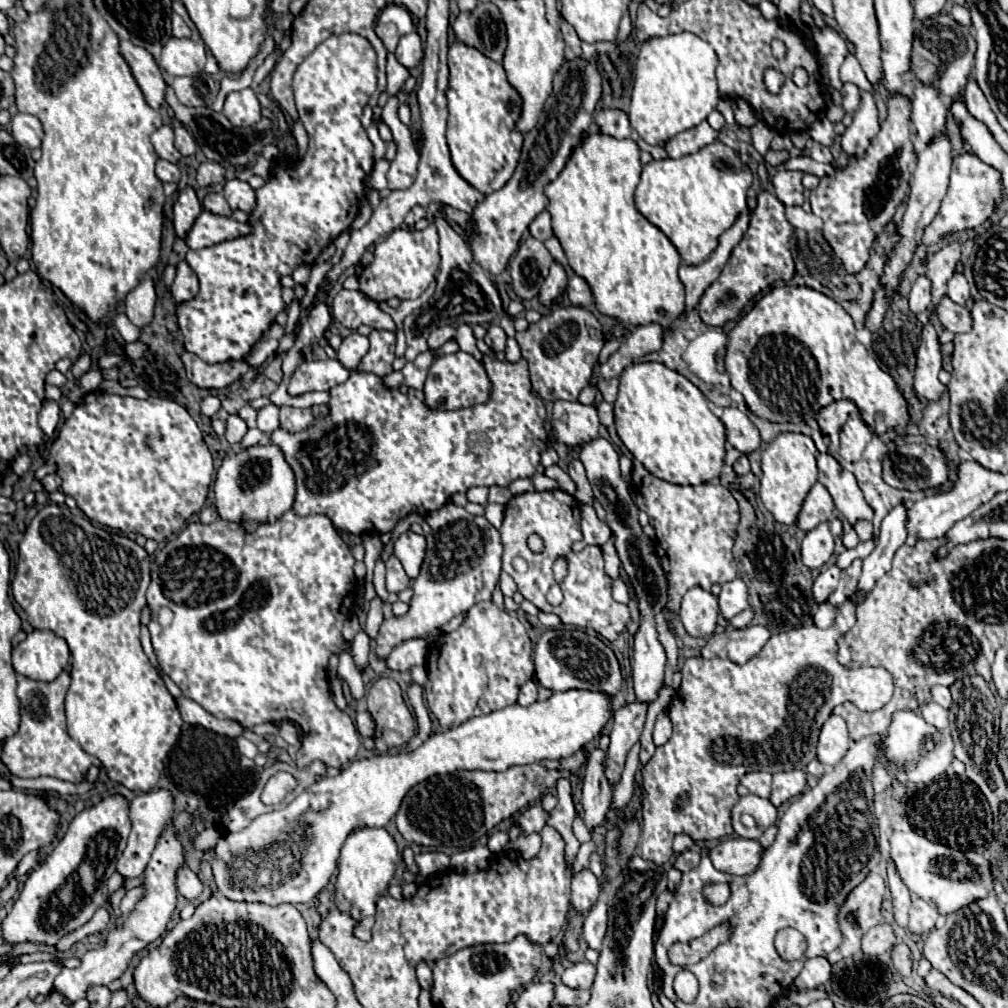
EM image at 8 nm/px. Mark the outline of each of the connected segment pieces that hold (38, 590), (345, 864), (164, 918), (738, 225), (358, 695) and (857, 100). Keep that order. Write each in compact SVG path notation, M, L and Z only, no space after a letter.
M47 504L29 522L29 526L23 534L23 540L19 542L19 562L17 562L17 568L15 568L15 578L11 582L11 594L17 600L17 604L27 612L31 626L33 628L49 628L55 634L59 634L61 638L65 638L67 644L69 644L69 650L71 650L71 686L69 686L67 700L65 700L69 736L73 740L77 740L85 752L89 752L91 756L97 756L101 760L101 764L103 764L103 768L105 768L105 772L111 780L115 780L115 782L119 782L119 784L123 784L123 786L127 786L129 790L135 790L135 792L147 792L147 790L157 786L159 776L165 768L165 760L167 760L173 744L177 742L177 736L179 736L181 724L183 724L183 718L177 710L175 698L165 688L157 670L149 664L149 660L147 660L147 656L141 648L141 642L139 642L139 614L145 608L145 592L147 592L147 586L149 586L149 566L151 566L151 560L149 560L149 554L145 552L145 548L137 546L127 536L113 534L105 528L99 528L99 526L91 524L87 518L73 514L67 506Z
M355 828L339 856L339 876L337 876L337 886L335 886L335 904L339 910L349 912L357 924L353 934L361 940L371 938L371 926L373 926L373 914L375 914L375 902L381 894L387 892L389 880L395 874L399 862L399 850L395 838L387 832L387 828Z
M181 812L175 816L173 826L169 830L165 830L155 846L155 852L147 864L145 870L145 890L147 896L135 906L135 912L131 912L125 920L125 924L113 932L109 932L107 942L103 948L95 948L89 950L83 958L81 958L81 966L79 968L63 968L59 972L59 976L53 982L53 992L59 992L63 996L65 1004L75 1004L77 1000L81 1000L85 996L85 992L91 986L99 986L99 984L109 984L113 980L117 980L129 966L131 956L137 954L139 950L143 950L145 946L149 946L151 942L155 942L167 928L167 922L175 910L177 904L177 886L175 886L175 874L183 864L183 846L177 840L177 832L181 832L183 828L187 828L191 824L191 816L187 812Z
M743 212L737 218L737 222L719 238L719 246L707 262L699 266L687 266L687 264L679 266L679 280L687 288L685 290L685 314L689 314L699 304L699 298L703 296L703 292L717 280L725 262L729 260L733 246L743 238L747 226L749 226L749 212Z
M343 650L343 652L339 654L339 668L337 668L337 674L349 684L353 698L355 698L355 700L361 700L363 694L365 694L365 686L363 686L361 674L359 674L359 670L355 668L353 658L351 658L351 654L349 654L347 650Z
M843 84L841 94L843 94L843 108L849 114L853 114L861 104L861 90L855 84Z

